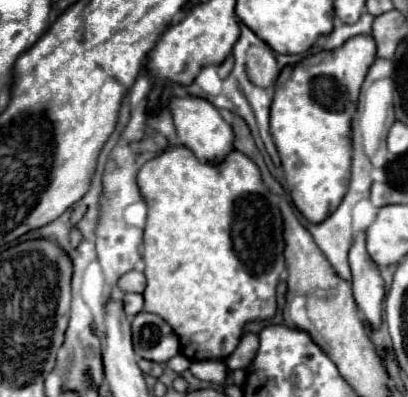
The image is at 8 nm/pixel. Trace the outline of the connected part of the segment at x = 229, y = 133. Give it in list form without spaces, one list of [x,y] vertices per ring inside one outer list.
[[[187,96],[187,98],[171,98],[169,110],[173,114],[173,124],[177,130],[177,138],[183,146],[187,146],[201,162],[223,160],[233,150],[233,130],[223,120],[221,112],[205,98]]]

